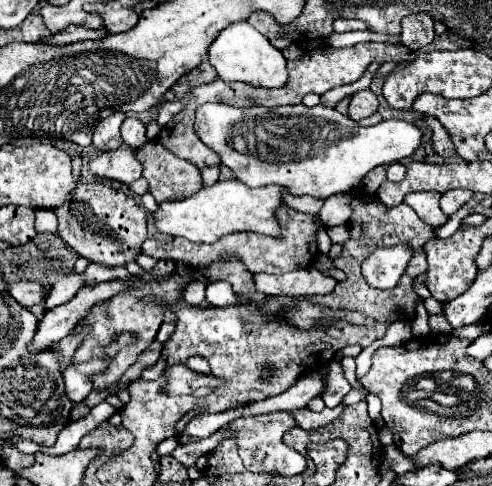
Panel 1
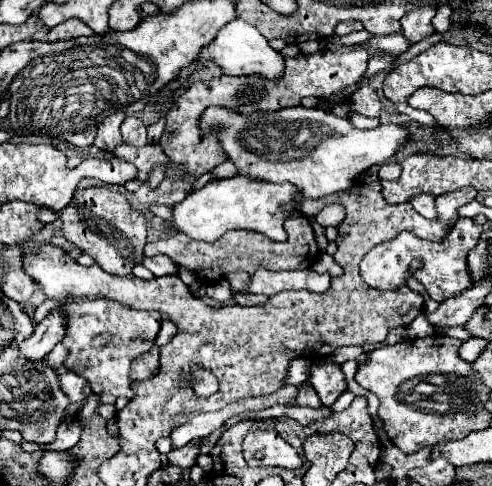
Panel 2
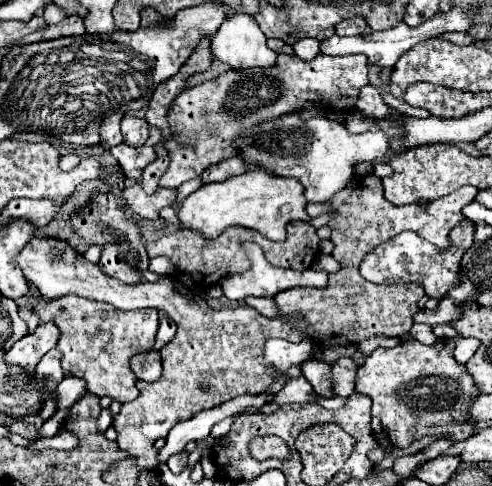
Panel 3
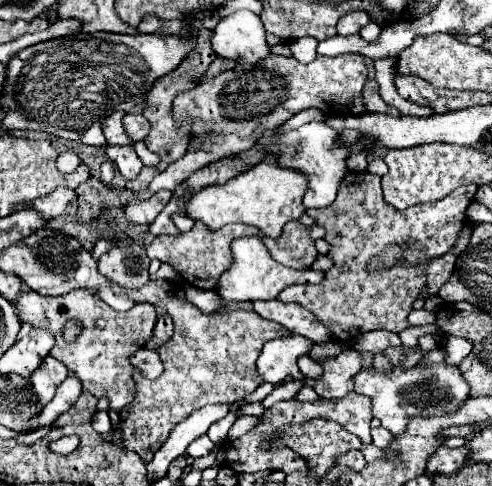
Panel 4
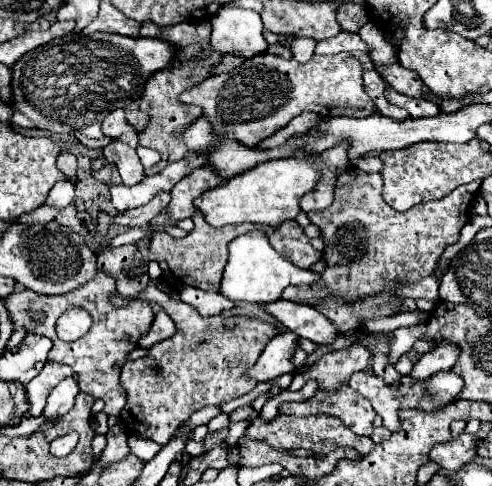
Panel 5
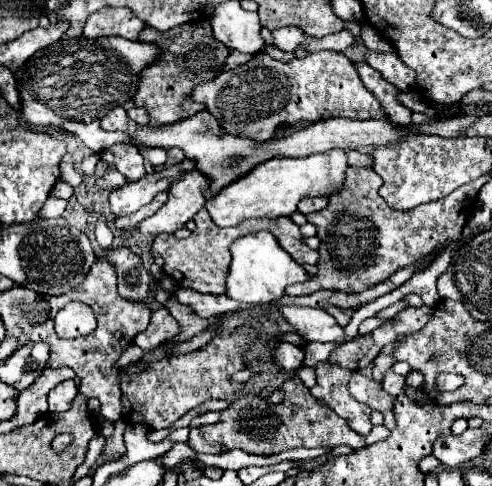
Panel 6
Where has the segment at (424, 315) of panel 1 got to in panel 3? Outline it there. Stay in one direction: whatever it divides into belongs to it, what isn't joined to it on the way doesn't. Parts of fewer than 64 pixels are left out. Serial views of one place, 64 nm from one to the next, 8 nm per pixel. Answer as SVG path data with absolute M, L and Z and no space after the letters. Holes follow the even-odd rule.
M414 323L410 333L415 340L428 346L433 345L437 340L437 337L433 334L431 327L425 324Z

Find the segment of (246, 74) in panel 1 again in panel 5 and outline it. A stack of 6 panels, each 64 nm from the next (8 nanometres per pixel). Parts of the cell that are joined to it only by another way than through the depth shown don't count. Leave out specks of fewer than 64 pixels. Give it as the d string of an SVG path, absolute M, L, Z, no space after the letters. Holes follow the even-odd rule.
M226 4L222 6L222 14L214 14L210 24L212 46L222 54L252 58L268 48L262 36L264 28L258 12Z

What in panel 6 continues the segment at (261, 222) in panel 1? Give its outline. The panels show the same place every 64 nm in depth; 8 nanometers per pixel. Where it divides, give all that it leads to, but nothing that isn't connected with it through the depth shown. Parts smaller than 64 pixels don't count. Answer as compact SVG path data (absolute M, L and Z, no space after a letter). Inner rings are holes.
M330 150L324 154L312 154L306 158L272 158L264 164L258 164L244 178L238 178L232 186L220 190L216 198L206 202L206 210L218 226L236 226L246 218L278 218L290 216L296 212L296 206L302 198L310 196L330 196L334 190L344 188L346 172L346 154L344 150Z

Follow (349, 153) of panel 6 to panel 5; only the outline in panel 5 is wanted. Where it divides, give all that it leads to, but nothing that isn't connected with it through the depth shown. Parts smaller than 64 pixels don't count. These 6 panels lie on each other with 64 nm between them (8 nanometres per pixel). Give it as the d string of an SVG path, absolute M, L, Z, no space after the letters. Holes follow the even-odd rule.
M360 156L360 158L356 158L354 166L358 166L364 172L380 172L382 162L378 158L374 158L374 156Z

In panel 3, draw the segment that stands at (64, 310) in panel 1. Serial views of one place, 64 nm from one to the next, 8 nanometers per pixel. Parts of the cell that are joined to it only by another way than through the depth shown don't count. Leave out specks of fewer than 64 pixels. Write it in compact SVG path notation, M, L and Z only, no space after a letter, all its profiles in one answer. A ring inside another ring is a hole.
M40 324L36 328L36 332L26 334L24 338L20 338L6 354L4 360L10 366L16 366L24 372L32 372L36 368L36 364L40 362L40 358L52 350L58 342L58 328L54 324Z

